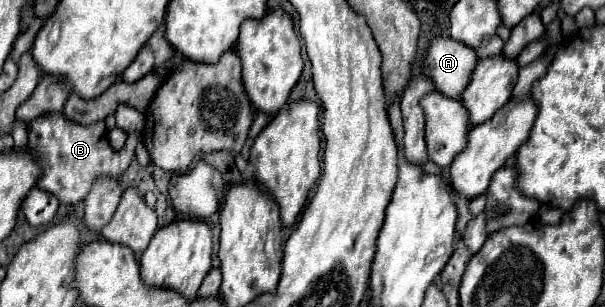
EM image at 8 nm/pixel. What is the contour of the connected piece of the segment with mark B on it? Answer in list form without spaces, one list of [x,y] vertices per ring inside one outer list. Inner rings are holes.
[[[45,114],[29,124],[29,146],[35,160],[41,166],[41,178],[37,186],[59,198],[61,204],[75,206],[85,200],[91,186],[101,176],[119,178],[131,164],[133,152],[125,150],[119,154],[111,148],[107,138],[105,122],[95,122],[91,126],[81,126],[67,120],[63,114]]]

